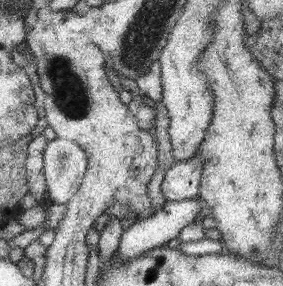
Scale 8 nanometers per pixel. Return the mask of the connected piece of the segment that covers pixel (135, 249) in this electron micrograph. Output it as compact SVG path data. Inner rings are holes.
M187 199L181 201L169 201L165 202L163 207L153 214L146 217L140 217L129 228L123 230L116 251L116 259L120 261L126 261L126 259L133 259L139 257L141 253L145 253L155 247L161 247L175 239L181 233L181 230L190 223L193 223L197 219L197 215L201 213L201 205L203 201L200 199Z

